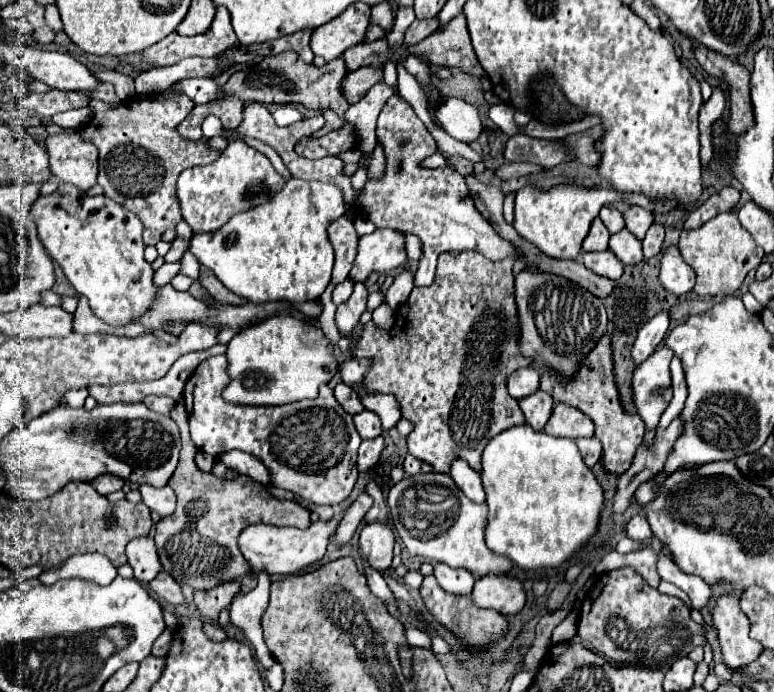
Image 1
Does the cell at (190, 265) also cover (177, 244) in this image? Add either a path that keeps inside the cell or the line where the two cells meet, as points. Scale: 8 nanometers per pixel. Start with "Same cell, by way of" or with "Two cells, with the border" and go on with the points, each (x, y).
Two cells, with the border (180, 261), (183, 255), (186, 253), (186, 251), (188, 251), (189, 249)

